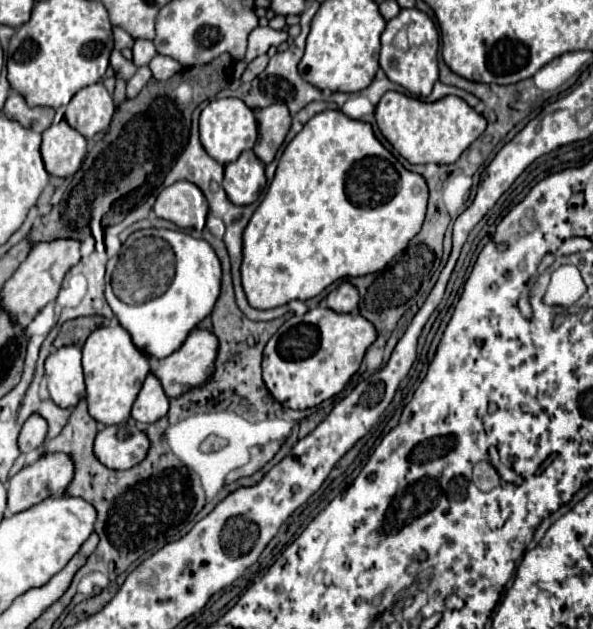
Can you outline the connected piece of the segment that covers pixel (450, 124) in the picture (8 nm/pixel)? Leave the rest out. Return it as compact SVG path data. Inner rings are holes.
M386 92L376 104L376 124L392 148L410 164L454 164L460 154L486 130L482 114L474 112L462 98L446 96L434 104L400 92Z

